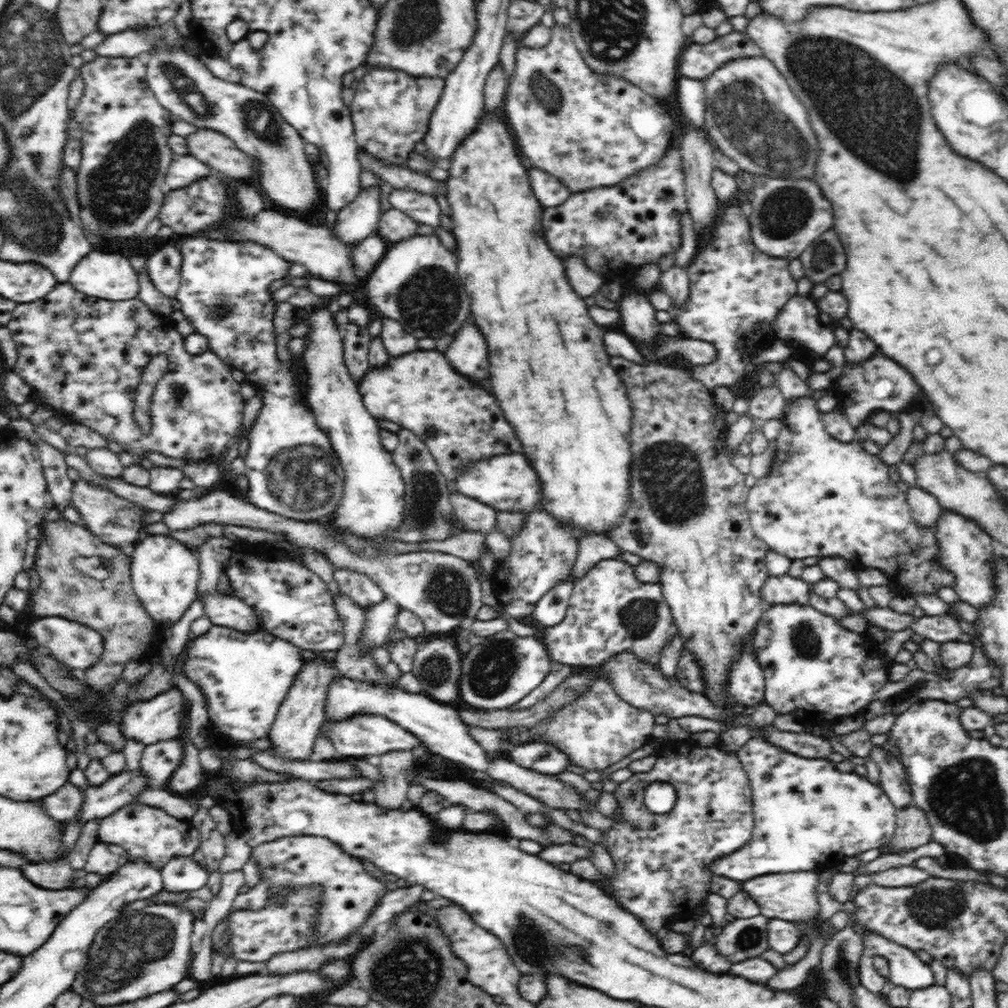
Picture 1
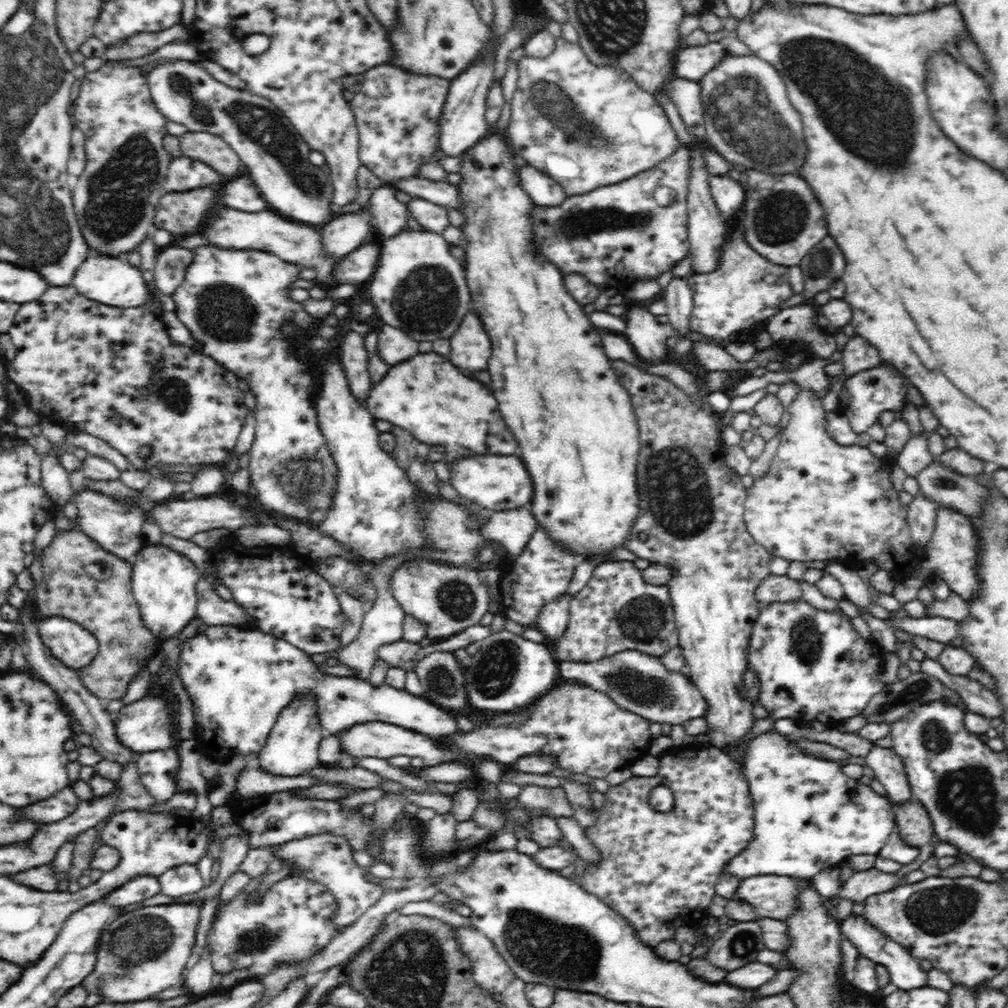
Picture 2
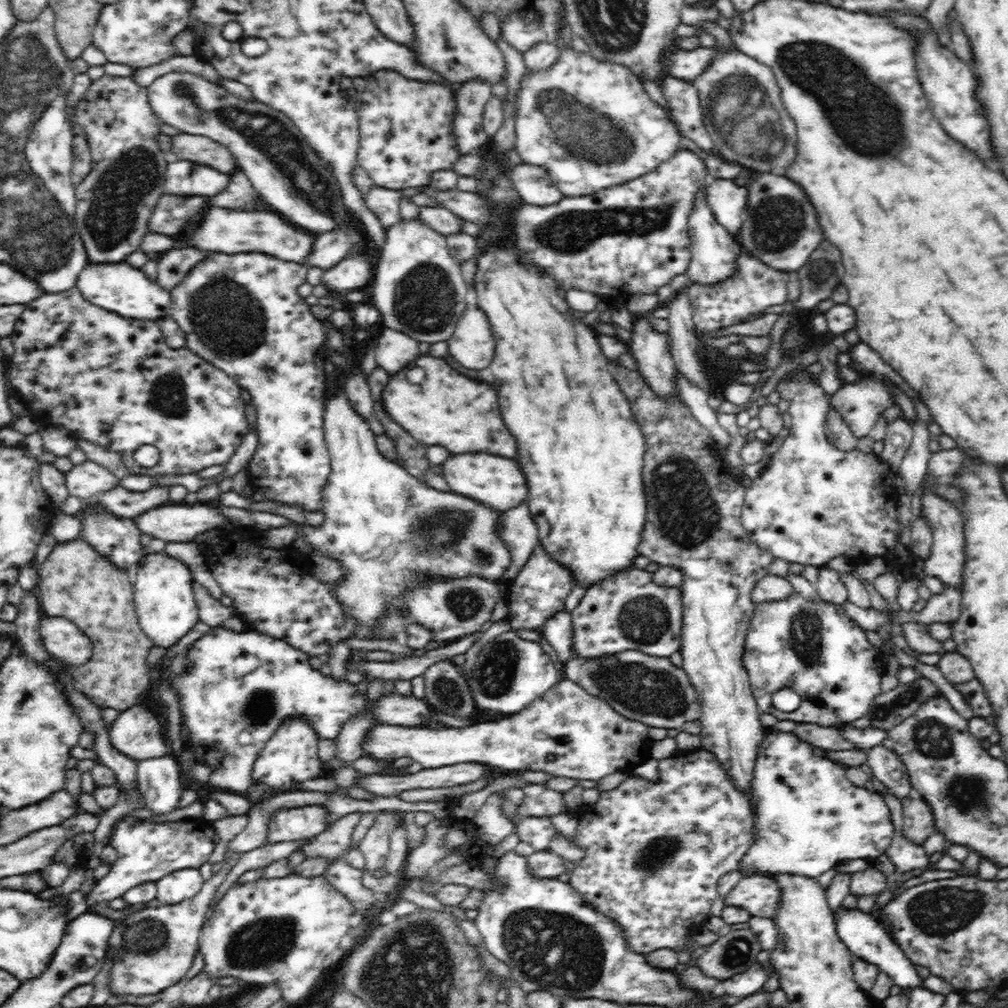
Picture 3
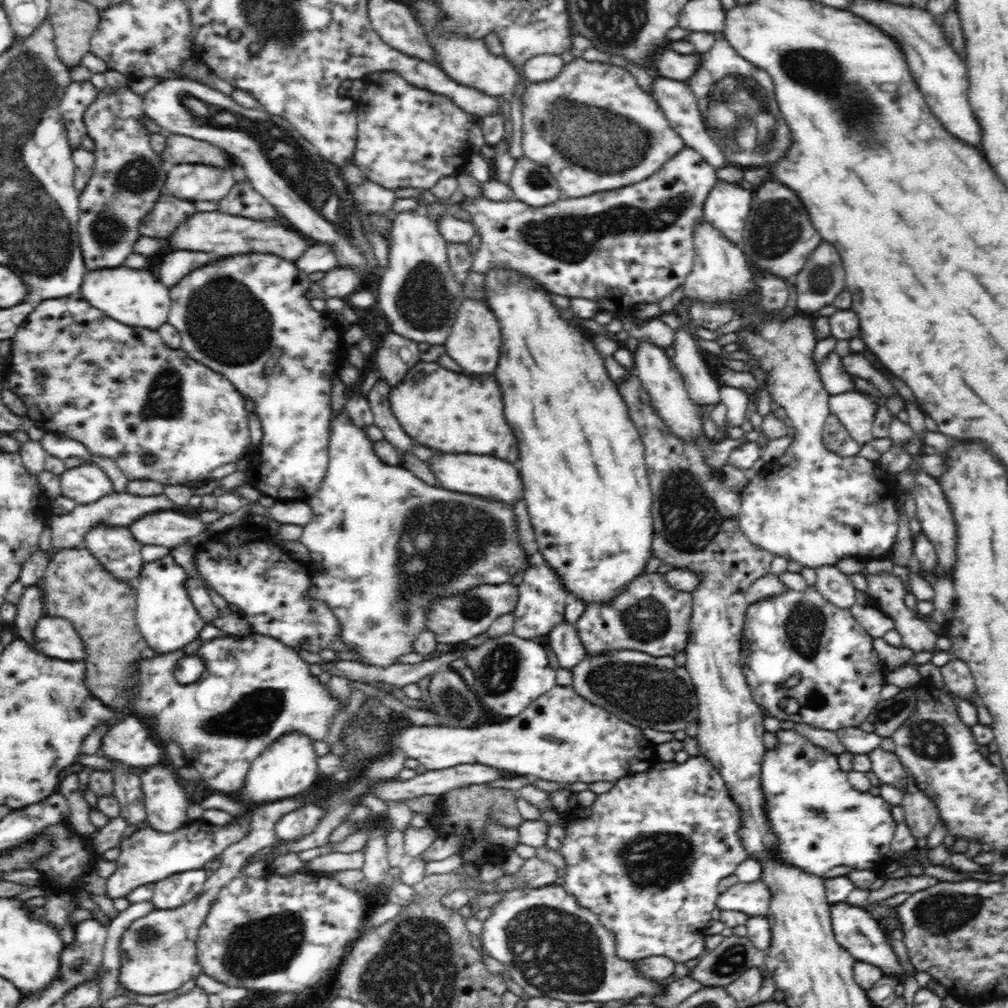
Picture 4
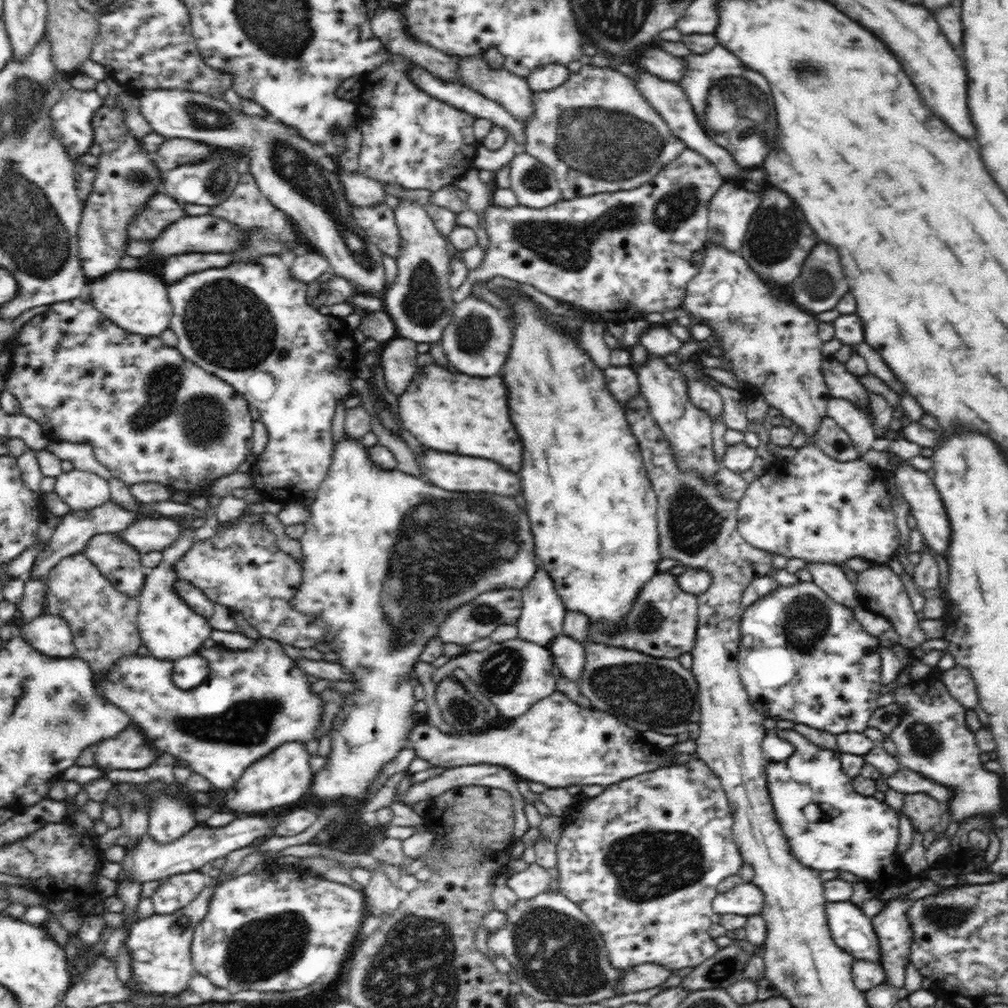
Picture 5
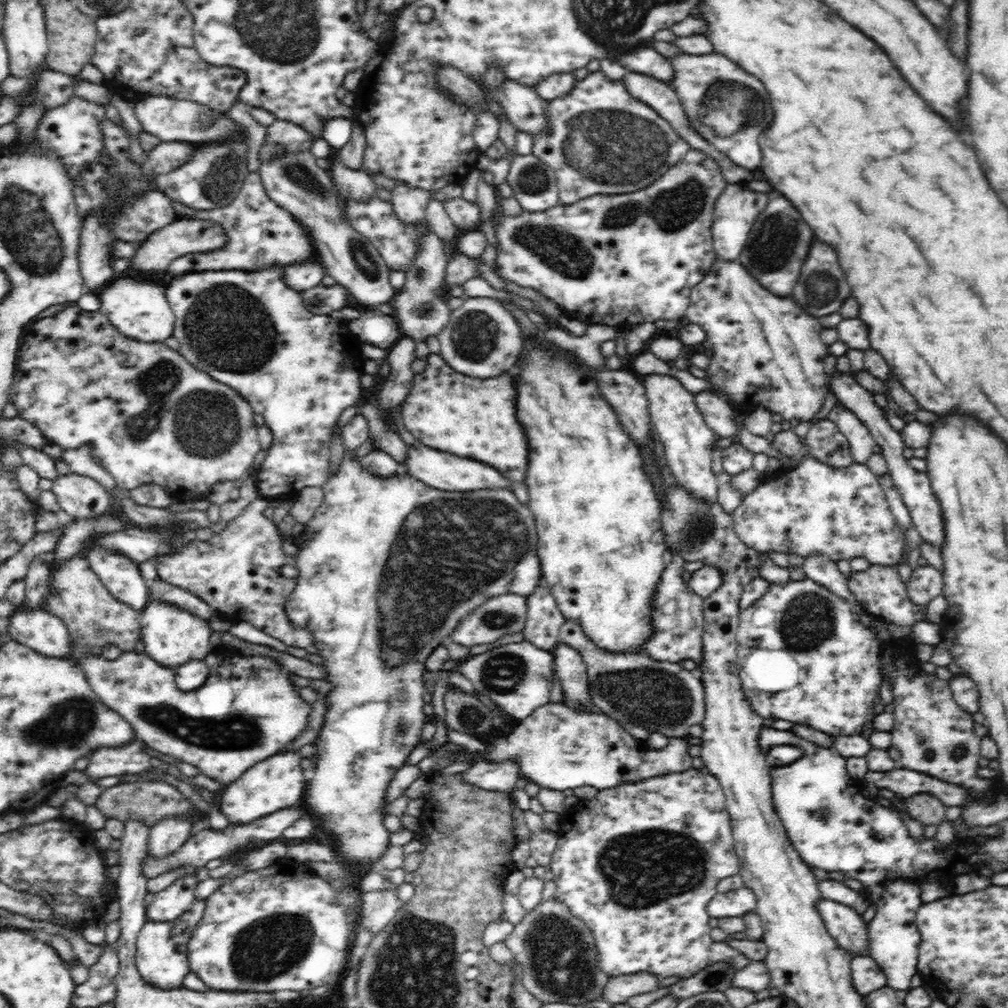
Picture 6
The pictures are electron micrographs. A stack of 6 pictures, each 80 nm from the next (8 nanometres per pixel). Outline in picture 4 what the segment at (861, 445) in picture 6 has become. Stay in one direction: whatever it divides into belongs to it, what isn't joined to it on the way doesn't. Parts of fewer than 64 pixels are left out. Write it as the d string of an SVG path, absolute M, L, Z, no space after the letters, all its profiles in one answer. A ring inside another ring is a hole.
M851 391L830 396L830 413L838 417L850 437L859 445L871 443L872 427L878 405L872 396L860 391Z

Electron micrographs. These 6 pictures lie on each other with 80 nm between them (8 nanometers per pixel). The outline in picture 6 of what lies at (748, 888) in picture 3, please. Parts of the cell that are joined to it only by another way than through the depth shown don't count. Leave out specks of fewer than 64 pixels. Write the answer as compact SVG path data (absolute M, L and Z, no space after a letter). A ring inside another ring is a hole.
M738 888L728 893L717 893L710 900L706 911L708 917L722 919L727 917L742 917L755 912L758 899L748 888Z

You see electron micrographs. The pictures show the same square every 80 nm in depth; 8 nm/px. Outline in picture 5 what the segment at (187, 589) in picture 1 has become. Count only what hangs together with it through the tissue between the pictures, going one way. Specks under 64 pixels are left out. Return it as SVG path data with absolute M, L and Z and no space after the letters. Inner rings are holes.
M193 529L186 530L183 536L167 546L163 552L162 562L146 574L142 592L138 598L137 625L143 645L158 660L178 660L184 656L198 655L205 647L204 642L210 639L212 627L202 615L194 612L175 592L173 584L178 582L173 569L176 561L190 550L195 542Z

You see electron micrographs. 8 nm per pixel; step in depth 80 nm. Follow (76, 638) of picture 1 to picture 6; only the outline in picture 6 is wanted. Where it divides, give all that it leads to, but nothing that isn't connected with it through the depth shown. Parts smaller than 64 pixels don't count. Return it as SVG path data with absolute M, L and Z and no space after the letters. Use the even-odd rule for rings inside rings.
M19 607L8 617L10 638L44 656L63 658L72 651L67 626L58 616L40 608Z

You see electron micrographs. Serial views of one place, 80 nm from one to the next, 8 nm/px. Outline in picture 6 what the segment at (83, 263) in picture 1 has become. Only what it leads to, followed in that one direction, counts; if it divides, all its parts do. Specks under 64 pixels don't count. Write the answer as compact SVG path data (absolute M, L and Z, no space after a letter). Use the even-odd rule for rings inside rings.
M130 274L116 276L100 288L97 292L100 301L99 311L105 314L107 319L124 336L141 340L142 342L162 342L173 335L175 314L166 298L165 288L158 286L156 282L150 282L148 277L136 277Z

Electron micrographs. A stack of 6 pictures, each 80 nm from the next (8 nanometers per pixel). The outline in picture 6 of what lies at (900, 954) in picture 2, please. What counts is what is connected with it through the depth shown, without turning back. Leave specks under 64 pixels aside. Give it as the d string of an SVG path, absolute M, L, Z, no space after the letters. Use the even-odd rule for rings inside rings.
M834 900L818 902L818 913L824 920L828 933L842 949L852 956L868 956L870 941L868 928L862 916L852 906L839 904Z

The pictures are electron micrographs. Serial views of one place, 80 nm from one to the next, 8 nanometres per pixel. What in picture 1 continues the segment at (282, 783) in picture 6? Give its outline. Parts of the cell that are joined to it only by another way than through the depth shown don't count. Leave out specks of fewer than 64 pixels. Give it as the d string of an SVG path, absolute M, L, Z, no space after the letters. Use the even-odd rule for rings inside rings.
M316 652L317 659L315 661L304 660L302 671L280 704L277 717L269 732L272 748L274 748L271 753L281 756L285 760L311 760L311 756L314 754L314 749L312 749L314 742L326 730L327 688L340 675L334 662L320 657L319 653Z

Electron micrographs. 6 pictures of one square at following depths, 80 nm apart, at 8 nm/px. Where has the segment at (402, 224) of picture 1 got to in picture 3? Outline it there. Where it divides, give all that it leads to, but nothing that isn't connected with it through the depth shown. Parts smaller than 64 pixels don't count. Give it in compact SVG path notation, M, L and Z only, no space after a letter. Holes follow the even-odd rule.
M374 185L364 196L363 202L378 217L387 232L394 223L402 219L398 207L402 198L404 198L404 194L400 190L389 190Z

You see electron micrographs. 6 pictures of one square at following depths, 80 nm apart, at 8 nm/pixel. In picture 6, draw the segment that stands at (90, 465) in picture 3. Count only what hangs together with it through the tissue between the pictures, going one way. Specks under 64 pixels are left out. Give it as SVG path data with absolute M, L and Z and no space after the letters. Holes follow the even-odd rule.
M71 473L58 476L53 480L51 491L61 512L71 518L92 518L111 510L110 493L86 475Z

